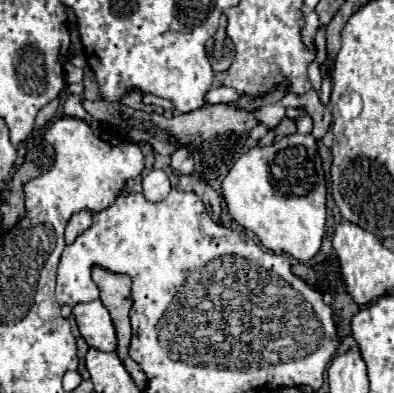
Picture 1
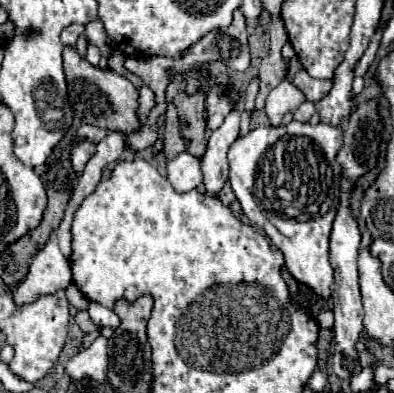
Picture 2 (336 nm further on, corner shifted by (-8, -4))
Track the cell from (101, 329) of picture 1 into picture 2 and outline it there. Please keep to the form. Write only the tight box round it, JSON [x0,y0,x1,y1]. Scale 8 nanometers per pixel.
[88,303,120,331]

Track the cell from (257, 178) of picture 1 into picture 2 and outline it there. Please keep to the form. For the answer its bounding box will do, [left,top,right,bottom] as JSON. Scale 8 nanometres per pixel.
[228,121,342,297]

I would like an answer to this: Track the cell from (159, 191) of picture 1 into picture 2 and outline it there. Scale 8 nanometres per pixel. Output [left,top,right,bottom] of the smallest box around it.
[168,153,202,193]

